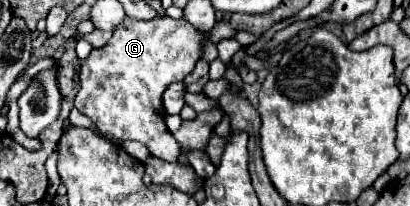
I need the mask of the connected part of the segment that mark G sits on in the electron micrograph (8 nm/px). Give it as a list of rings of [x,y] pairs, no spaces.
[[[125,19],[125,23],[113,31],[113,37],[105,47],[93,49],[91,55],[81,61],[81,89],[75,97],[75,107],[91,117],[97,129],[101,129],[109,139],[139,141],[147,145],[151,155],[175,163],[181,149],[165,125],[167,113],[163,109],[163,93],[171,83],[183,81],[193,71],[201,57],[205,39],[218,44],[233,35],[235,31],[231,25],[223,21],[204,35],[185,19]]]

